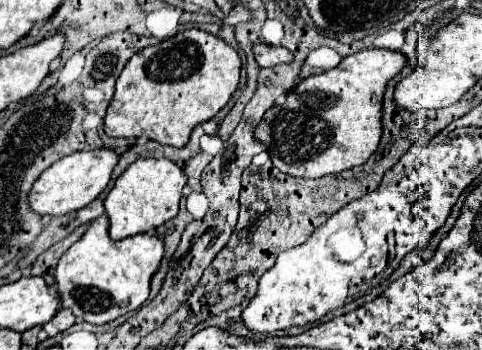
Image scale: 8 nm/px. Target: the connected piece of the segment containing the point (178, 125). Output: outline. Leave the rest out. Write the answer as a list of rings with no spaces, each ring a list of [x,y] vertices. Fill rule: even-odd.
[[[188,29],[132,55],[116,81],[116,93],[104,117],[110,137],[148,137],[182,147],[196,125],[212,119],[234,95],[240,79],[240,55],[212,33]]]

